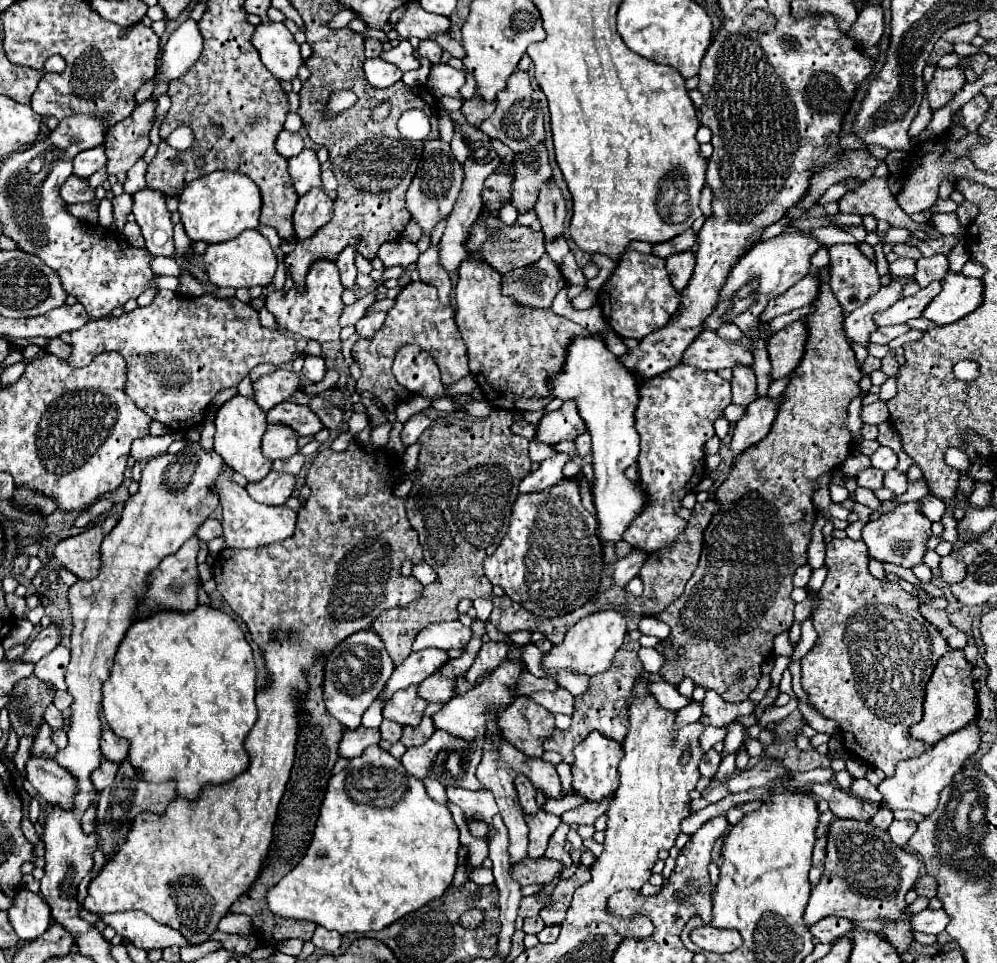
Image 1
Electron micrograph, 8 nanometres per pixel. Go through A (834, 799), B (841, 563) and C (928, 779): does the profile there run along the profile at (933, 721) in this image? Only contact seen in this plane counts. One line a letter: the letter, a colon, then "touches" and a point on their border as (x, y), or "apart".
A: apart
B: touches (923, 701)
C: touches (952, 732)

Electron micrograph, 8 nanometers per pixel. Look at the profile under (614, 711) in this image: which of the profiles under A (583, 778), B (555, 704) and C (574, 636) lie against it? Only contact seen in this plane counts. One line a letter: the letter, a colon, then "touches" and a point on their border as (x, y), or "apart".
A: touches (587, 736)
B: touches (572, 706)
C: touches (607, 666)

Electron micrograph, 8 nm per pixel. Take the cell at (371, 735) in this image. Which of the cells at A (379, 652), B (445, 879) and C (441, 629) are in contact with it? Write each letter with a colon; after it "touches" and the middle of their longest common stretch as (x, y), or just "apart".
A: touches (353, 728)
B: touches (364, 750)
C: apart

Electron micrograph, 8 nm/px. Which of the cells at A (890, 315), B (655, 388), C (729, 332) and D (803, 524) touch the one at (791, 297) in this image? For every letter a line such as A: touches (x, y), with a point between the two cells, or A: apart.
A: apart
B: apart
C: apart
D: touches (819, 286)

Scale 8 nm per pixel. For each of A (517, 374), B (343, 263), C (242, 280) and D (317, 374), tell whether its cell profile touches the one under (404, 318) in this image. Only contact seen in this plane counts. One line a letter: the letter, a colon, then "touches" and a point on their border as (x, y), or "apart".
A: touches (463, 341)
B: apart
C: apart
D: apart

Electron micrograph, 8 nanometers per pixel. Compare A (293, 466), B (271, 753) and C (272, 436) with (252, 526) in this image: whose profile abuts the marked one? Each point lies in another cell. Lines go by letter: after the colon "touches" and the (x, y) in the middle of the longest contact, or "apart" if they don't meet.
A: apart
B: touches (271, 542)
C: apart

